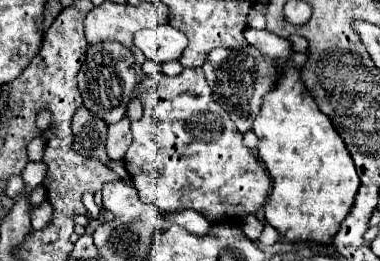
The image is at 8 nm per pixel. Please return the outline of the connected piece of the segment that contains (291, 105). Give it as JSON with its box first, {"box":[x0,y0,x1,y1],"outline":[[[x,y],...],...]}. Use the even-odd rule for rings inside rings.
{"box":[245,29,359,243],"outline":[[[247,29],[245,39],[255,45],[267,59],[275,63],[279,69],[279,77],[273,85],[273,89],[263,97],[261,111],[253,121],[253,133],[259,137],[259,159],[265,163],[269,177],[273,181],[273,189],[269,195],[269,201],[265,201],[263,211],[265,219],[289,241],[317,241],[317,243],[329,243],[333,235],[337,233],[341,221],[347,217],[355,193],[359,189],[359,177],[353,165],[353,159],[347,151],[345,141],[333,127],[331,119],[317,107],[315,97],[309,93],[309,89],[301,81],[301,71],[293,67],[291,53],[293,47],[289,39],[277,37],[275,33],[267,29]]]}

